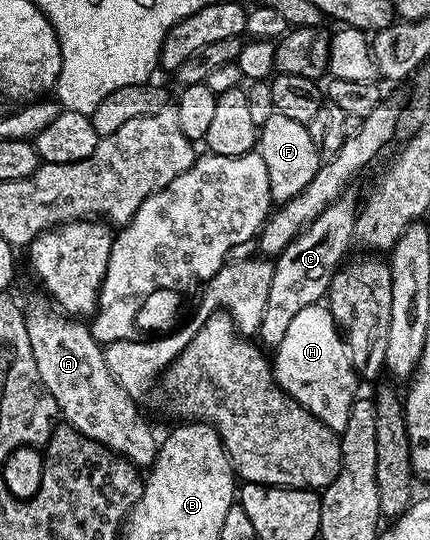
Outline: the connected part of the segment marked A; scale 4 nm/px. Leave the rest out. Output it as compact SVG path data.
M42 295L35 301L25 302L24 312L28 327L28 343L32 343L32 355L36 359L36 371L40 371L44 387L50 392L52 399L56 399L61 420L83 433L88 439L100 443L121 457L126 457L134 465L153 465L154 457L158 453L159 438L154 438L149 423L142 418L142 413L138 410L139 402L122 390L120 383L108 369L103 346L90 334L89 324L59 311L53 301Z

